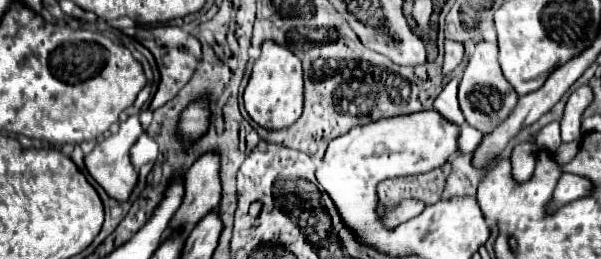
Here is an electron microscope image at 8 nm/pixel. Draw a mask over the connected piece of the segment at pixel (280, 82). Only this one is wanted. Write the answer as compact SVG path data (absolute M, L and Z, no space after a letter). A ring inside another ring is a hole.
M265 41L261 47L261 57L253 65L249 83L247 83L245 93L243 93L243 101L245 101L245 109L247 109L249 117L257 125L271 129L271 131L291 127L301 117L301 111L303 111L303 69L301 69L301 61L289 49L279 47L275 41Z

